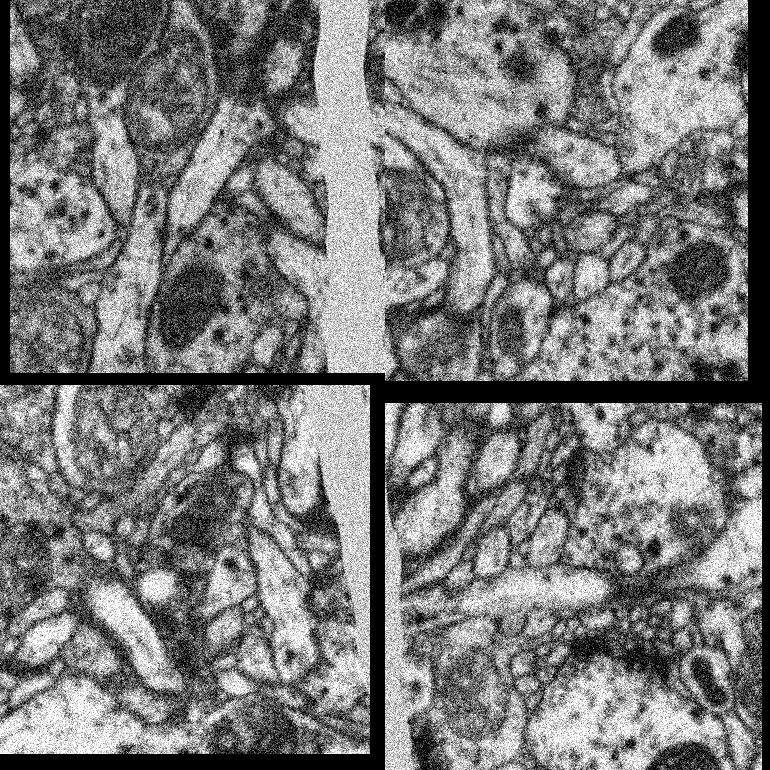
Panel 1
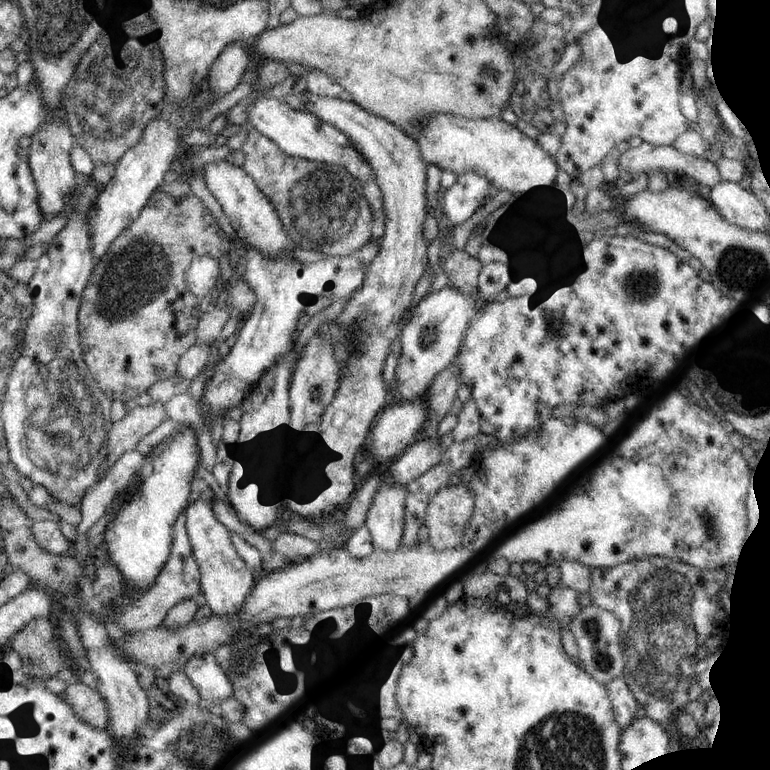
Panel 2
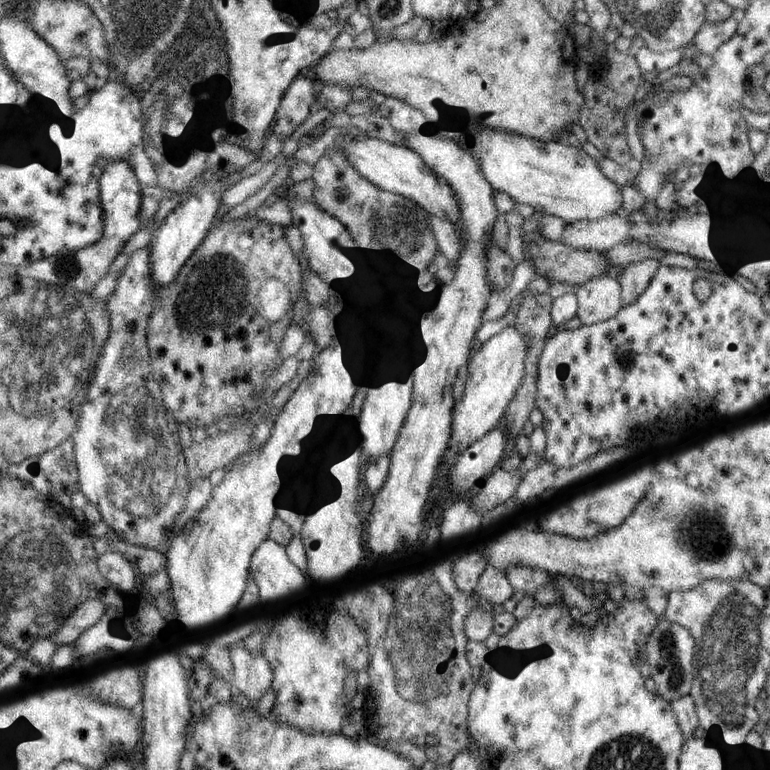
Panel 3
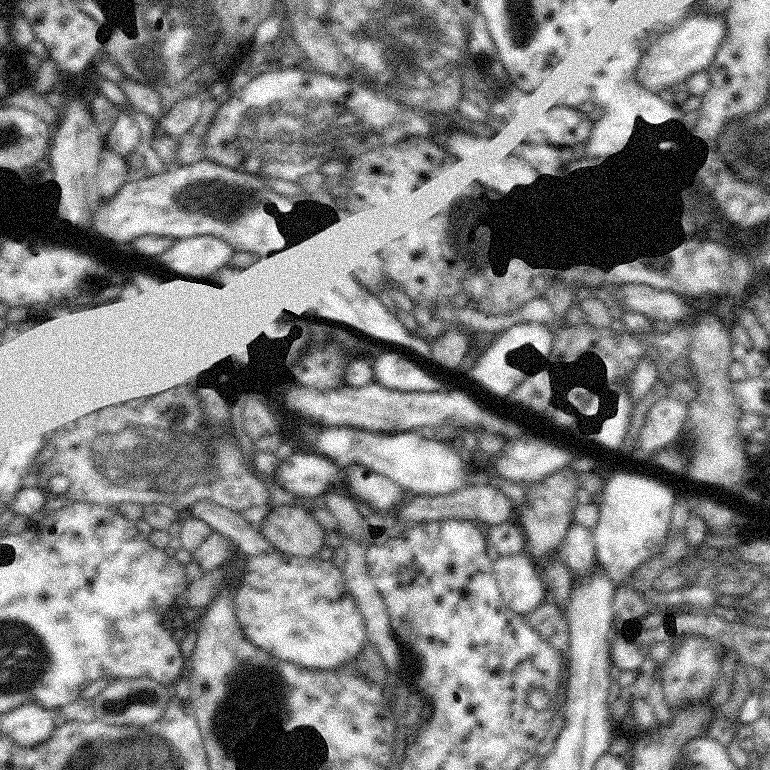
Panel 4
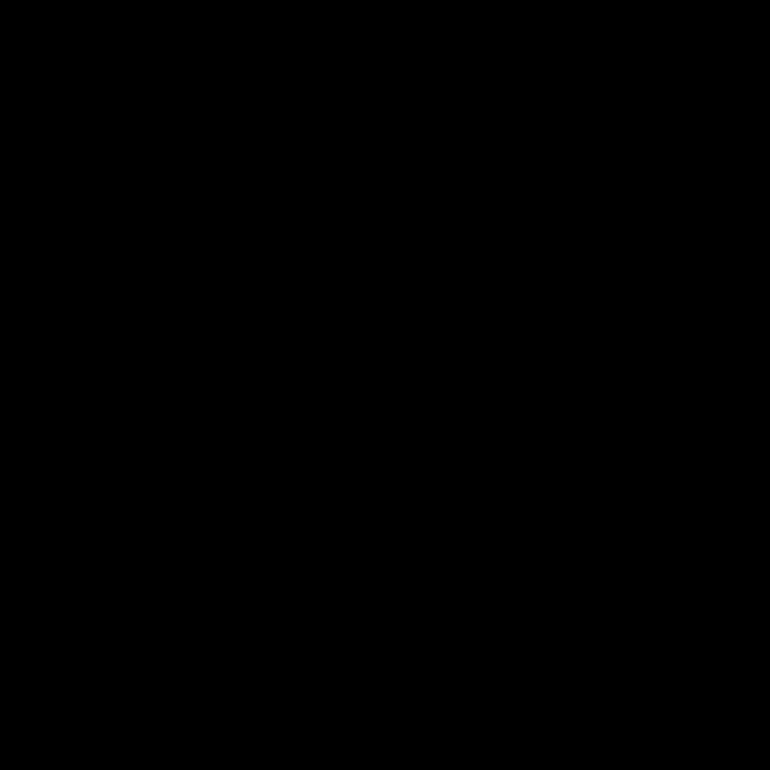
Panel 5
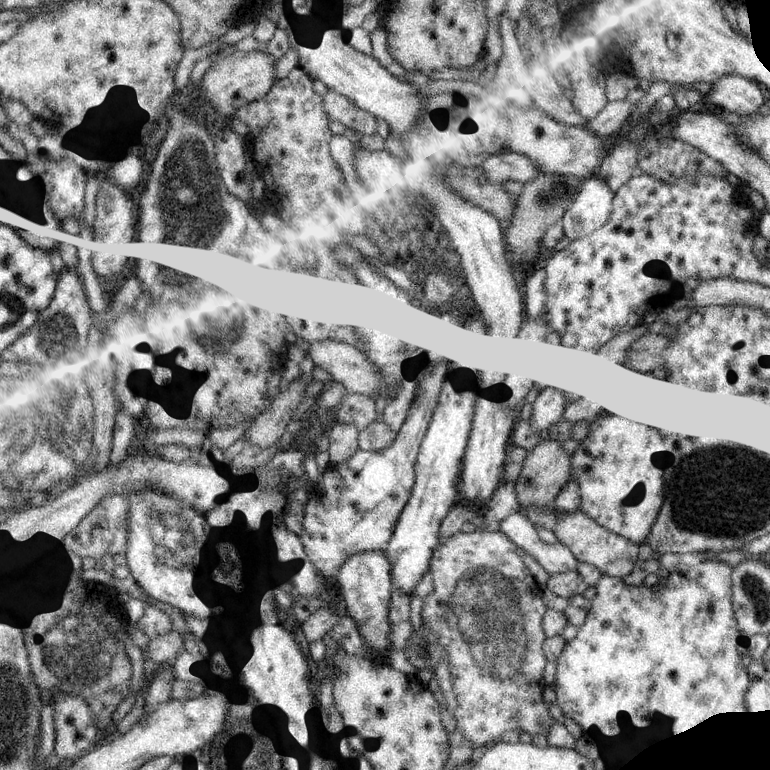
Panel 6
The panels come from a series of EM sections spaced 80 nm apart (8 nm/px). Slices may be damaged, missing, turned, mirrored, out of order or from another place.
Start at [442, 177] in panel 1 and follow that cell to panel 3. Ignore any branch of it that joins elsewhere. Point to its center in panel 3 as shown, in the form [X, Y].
[440, 344]

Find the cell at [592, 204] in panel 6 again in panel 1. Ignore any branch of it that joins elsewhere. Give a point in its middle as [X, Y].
[592, 272]

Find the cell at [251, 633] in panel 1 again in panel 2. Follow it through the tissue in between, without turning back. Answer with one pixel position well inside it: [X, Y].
[214, 681]

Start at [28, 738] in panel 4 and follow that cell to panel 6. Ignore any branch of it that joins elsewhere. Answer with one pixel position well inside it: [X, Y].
[768, 701]

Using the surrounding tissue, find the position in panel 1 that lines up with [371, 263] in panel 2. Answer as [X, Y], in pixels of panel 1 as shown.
[445, 270]

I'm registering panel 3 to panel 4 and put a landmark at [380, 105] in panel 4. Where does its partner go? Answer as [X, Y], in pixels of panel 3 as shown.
[114, 372]

